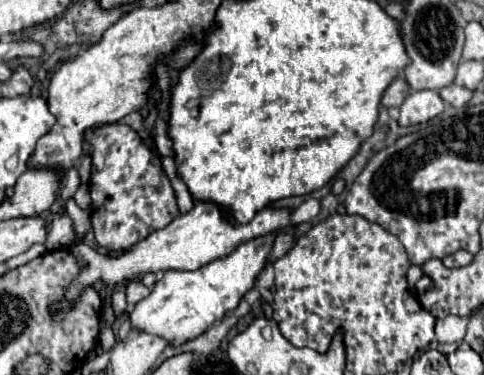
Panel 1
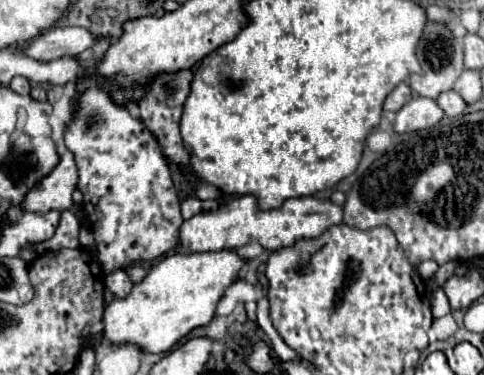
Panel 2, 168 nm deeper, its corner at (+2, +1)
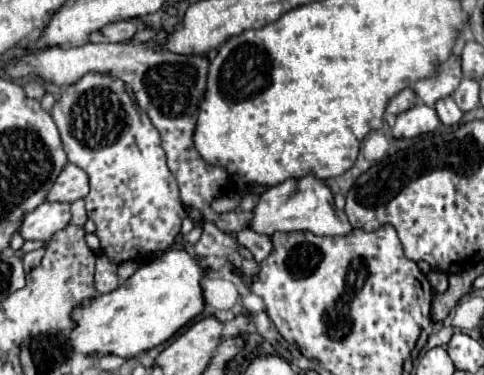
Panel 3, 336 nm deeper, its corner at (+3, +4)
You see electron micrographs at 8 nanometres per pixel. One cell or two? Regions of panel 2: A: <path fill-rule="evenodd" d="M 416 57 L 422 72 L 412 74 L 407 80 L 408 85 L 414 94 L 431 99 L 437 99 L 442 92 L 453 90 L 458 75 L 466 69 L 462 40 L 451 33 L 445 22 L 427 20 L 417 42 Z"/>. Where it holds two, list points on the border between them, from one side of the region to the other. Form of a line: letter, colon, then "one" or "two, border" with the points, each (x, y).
A: one

